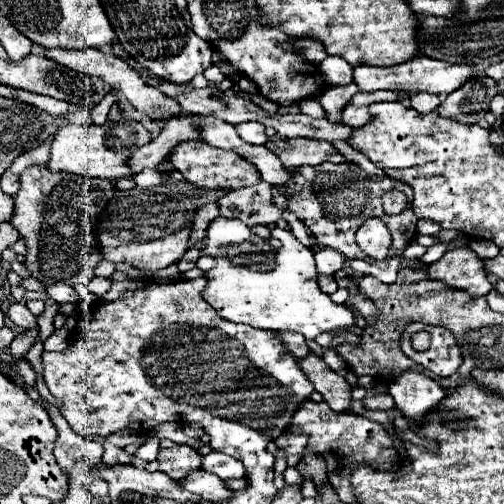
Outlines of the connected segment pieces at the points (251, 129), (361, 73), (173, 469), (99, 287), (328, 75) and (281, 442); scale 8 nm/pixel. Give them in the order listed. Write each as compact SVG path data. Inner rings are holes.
M240 123L240 125L236 125L236 131L238 131L240 139L244 139L246 143L252 143L252 145L264 145L268 141L268 137L264 135L262 123Z
M418 55L402 65L396 67L372 67L372 65L358 65L354 67L354 83L360 87L360 91L378 91L378 89L390 89L390 91L400 91L400 93L452 93L454 89L462 87L470 79L470 67L466 63L446 63L438 59L430 59L426 55Z
M160 439L158 465L160 465L160 471L164 471L166 475L178 481L190 475L190 471L200 469L202 455L188 445L178 445L178 443L172 443L170 439Z
M92 277L88 283L88 287L94 295L104 295L110 289L110 285L112 285L110 277Z
M326 57L326 61L320 63L318 67L328 85L352 83L352 65L346 63L342 57Z
M286 431L284 435L280 435L276 441L274 441L278 447L286 449L288 455L300 455L306 445L308 445L308 435L300 435L300 433L292 433L292 431Z

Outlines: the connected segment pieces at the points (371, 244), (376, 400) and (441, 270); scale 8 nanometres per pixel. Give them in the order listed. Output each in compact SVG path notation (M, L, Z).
M370 217L356 231L356 243L372 261L382 263L388 257L388 251L392 247L392 235L382 219Z
M368 393L362 403L368 409L390 409L390 407L394 407L394 399L390 399L390 395L380 395L380 393Z
M464 247L446 251L440 261L428 265L428 279L446 283L458 291L466 291L468 295L486 295L492 285L486 279L482 259L478 263L478 255Z

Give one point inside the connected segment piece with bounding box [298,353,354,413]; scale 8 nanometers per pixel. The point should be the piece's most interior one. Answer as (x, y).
(337, 392)

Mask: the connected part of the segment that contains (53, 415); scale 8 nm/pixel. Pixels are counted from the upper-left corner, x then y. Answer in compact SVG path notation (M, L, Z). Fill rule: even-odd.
M44 403L44 407L50 413L50 419L58 429L54 455L56 455L56 461L64 469L66 475L70 475L74 463L78 463L78 461L92 461L92 463L100 463L102 461L102 451L104 449L98 443L94 443L90 439L84 439L82 435L74 433L70 429L70 425L66 423L66 419L60 415L58 407L46 405L46 403Z

